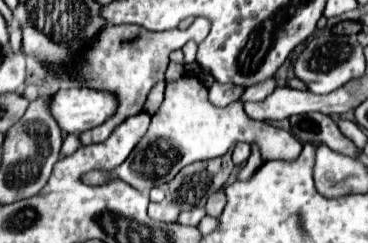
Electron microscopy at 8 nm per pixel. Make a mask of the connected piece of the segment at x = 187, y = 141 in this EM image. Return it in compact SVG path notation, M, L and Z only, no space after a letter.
M186 78L166 86L166 96L160 110L152 116L152 124L132 150L132 154L112 170L112 176L148 192L152 186L170 182L184 166L224 156L238 142L258 142L262 150L262 160L294 160L302 152L302 144L286 130L274 128L266 122L256 122L244 114L240 102L232 102L226 108L216 108L208 102L208 90L198 82L198 78Z

